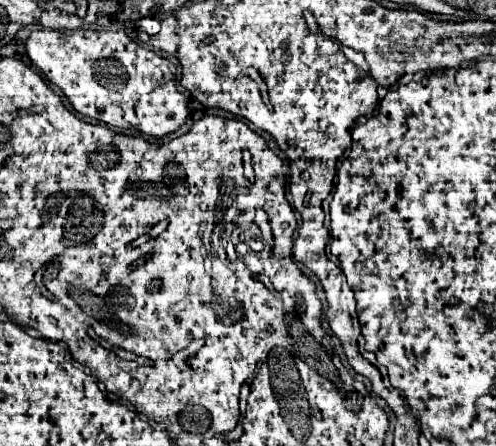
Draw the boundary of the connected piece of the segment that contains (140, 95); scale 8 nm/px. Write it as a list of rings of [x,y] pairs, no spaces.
[[[39,29],[31,31],[25,47],[31,63],[47,77],[47,81],[65,93],[81,115],[103,121],[111,127],[121,127],[121,105],[133,99],[135,115],[139,119],[137,129],[151,137],[165,137],[177,131],[189,115],[189,99],[177,89],[175,63],[145,45],[135,43],[125,31]]]

